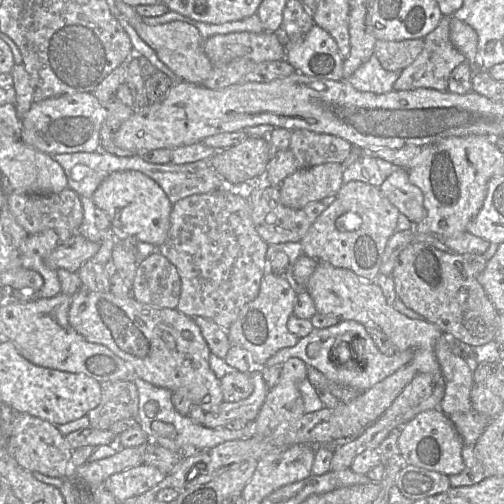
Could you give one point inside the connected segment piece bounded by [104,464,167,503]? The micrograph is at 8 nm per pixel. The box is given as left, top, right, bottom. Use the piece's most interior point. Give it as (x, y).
(135, 481)

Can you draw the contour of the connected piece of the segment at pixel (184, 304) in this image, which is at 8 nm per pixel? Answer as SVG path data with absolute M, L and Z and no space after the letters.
M224 185L216 191L195 194L173 204L167 239L157 248L176 267L181 279L176 309L189 317L210 319L225 330L236 321L243 307L258 296L264 274L271 272L266 256L269 245L254 227L252 208L242 189Z

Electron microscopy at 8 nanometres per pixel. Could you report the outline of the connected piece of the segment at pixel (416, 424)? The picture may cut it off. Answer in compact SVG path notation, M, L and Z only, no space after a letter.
M440 408L419 413L400 430L398 447L404 464L436 471L447 476L460 474L464 470L462 450L465 443L449 416Z

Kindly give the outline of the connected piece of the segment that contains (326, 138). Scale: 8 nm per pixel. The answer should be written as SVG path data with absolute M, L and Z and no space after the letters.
M298 129L291 132L289 149L299 169L302 169L325 163L342 164L350 155L353 145L339 136Z

